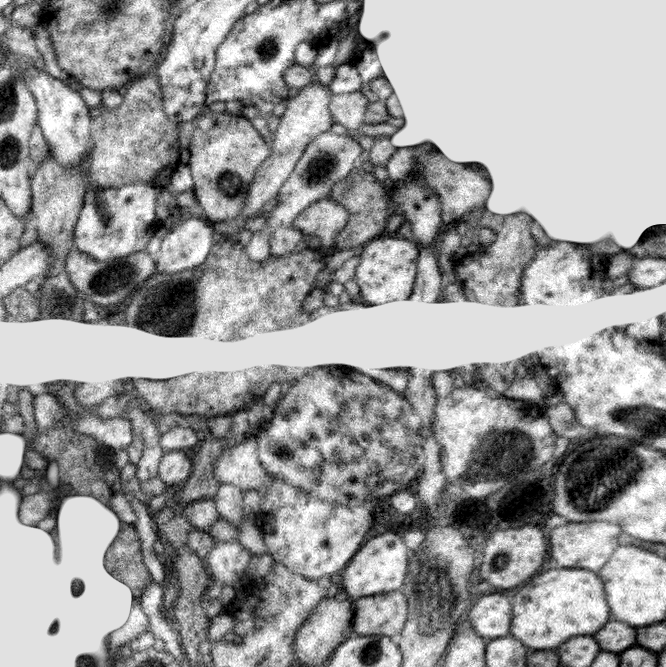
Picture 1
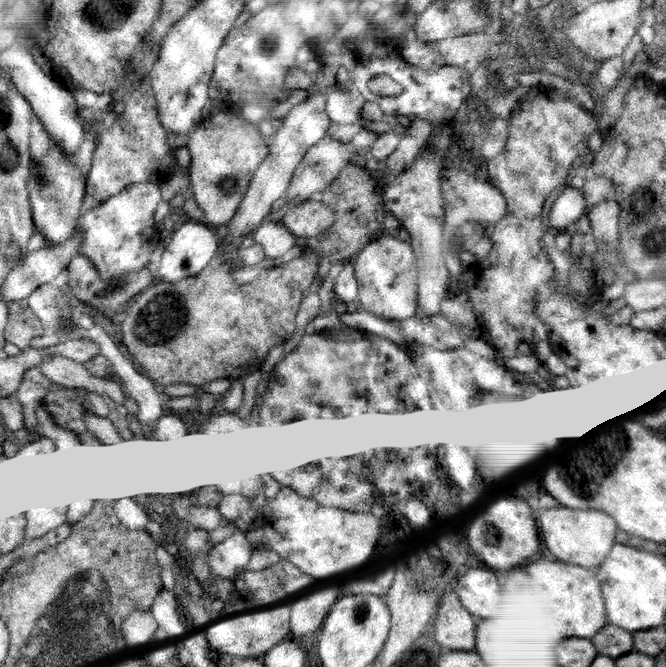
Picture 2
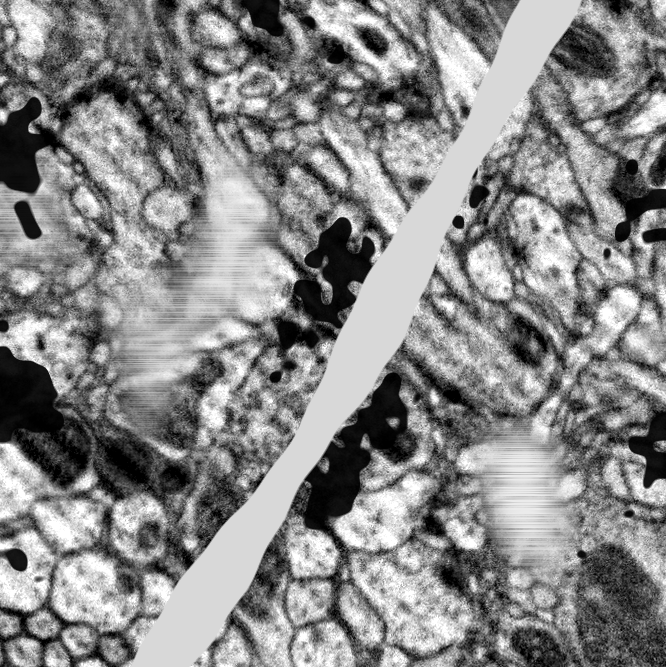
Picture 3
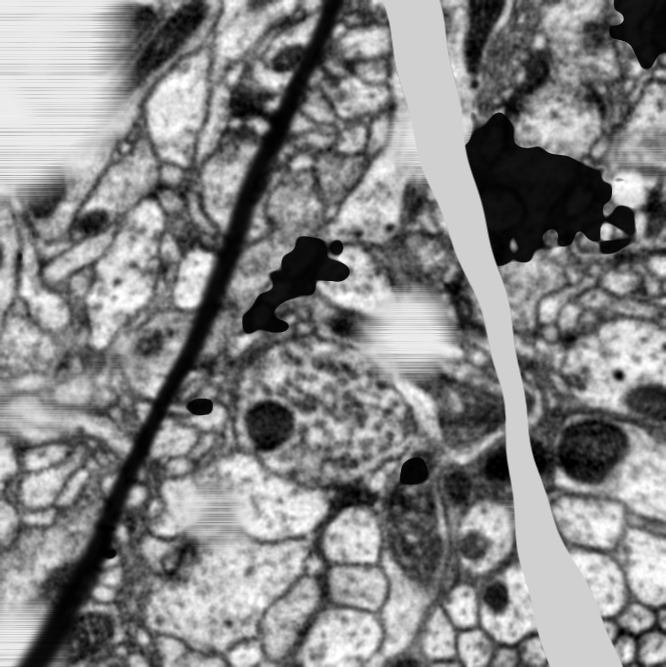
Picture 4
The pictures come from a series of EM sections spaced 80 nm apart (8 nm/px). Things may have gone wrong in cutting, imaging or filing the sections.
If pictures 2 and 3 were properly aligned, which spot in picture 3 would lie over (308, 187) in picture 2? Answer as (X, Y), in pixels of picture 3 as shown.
(336, 191)

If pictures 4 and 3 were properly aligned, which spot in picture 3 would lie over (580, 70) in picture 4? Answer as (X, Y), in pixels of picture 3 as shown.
(79, 77)

